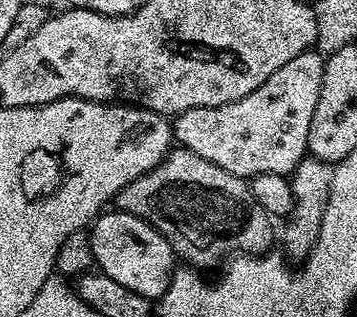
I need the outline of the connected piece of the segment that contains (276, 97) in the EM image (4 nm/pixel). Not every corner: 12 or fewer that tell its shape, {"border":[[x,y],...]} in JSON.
{"border":[[325,58],[173,122],[182,149],[244,180],[307,154]]}

